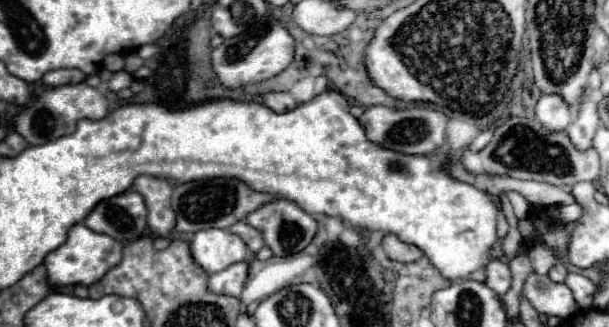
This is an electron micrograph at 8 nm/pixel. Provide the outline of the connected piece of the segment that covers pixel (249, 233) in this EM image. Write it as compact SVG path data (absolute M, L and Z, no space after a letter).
M238 222L238 224L230 226L228 230L230 230L230 232L234 232L234 234L238 234L238 236L244 240L244 244L250 248L250 252L258 252L258 250L264 246L262 234L260 234L256 228L248 226L246 222Z

